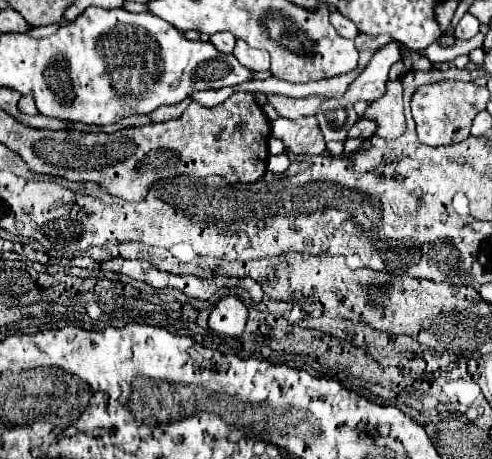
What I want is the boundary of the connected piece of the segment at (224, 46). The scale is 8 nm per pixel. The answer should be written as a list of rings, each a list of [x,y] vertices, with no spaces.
[[[218,32],[218,34],[212,34],[210,36],[210,42],[224,54],[230,54],[234,50],[234,44],[236,44],[236,38],[230,34],[230,32]]]

